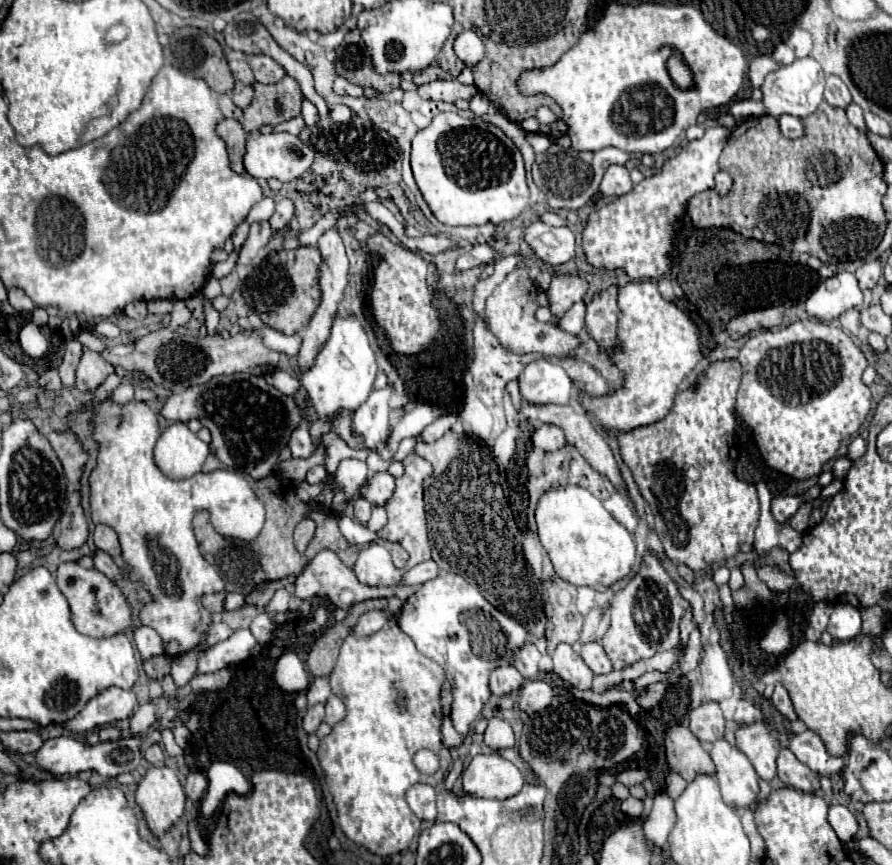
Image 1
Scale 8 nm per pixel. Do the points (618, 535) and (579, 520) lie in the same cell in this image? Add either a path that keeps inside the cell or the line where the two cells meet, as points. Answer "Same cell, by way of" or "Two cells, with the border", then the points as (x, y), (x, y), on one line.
Same cell, by way of (597, 530)

